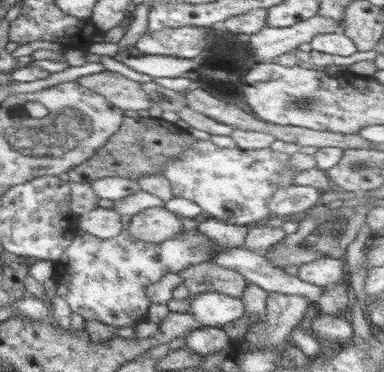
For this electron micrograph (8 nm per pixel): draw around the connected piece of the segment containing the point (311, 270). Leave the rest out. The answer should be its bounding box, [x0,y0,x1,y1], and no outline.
[297,257,346,287]

